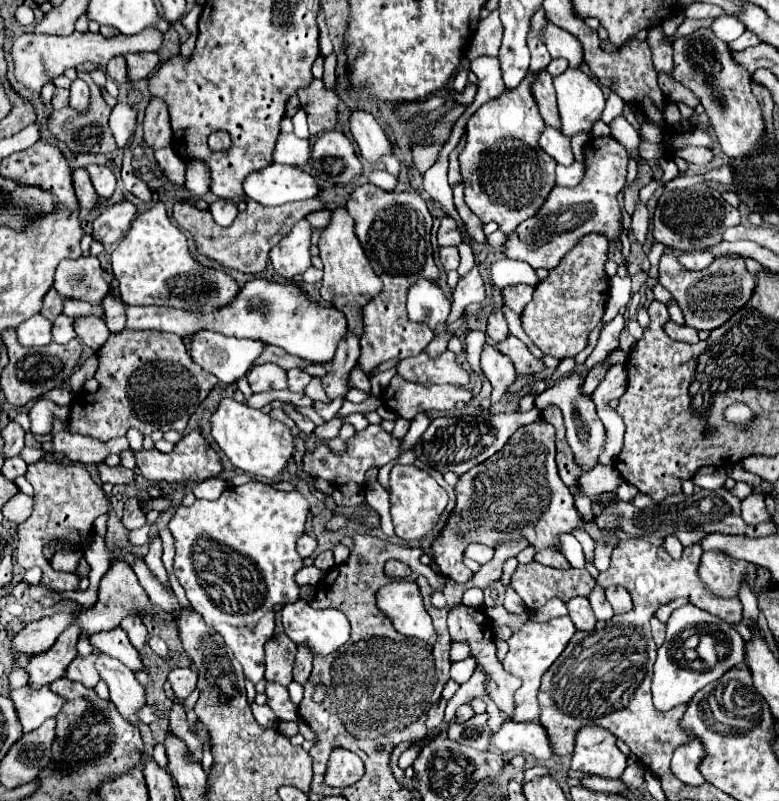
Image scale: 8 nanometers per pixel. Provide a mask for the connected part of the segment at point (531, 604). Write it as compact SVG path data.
M527 563L527 565L519 565L515 575L513 575L513 581L511 581L511 587L515 589L515 593L523 599L525 607L529 611L537 611L539 607L543 607L549 599L553 597L559 597L563 601L569 601L573 597L587 597L591 593L591 589L595 587L595 581L593 577L589 575L589 571L585 569L553 569L553 567L545 567L541 563Z

